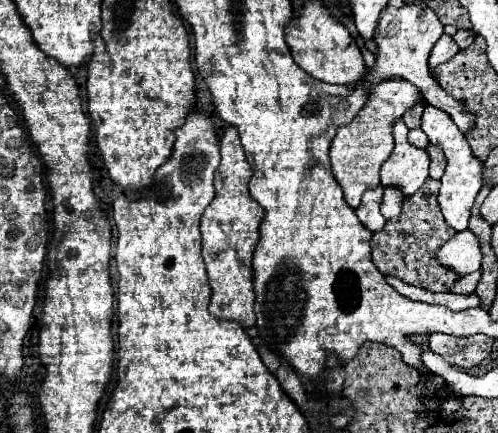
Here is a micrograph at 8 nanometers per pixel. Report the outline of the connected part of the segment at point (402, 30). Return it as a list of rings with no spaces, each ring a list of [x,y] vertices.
[[[406,4],[402,8],[390,8],[386,6],[380,14],[380,22],[376,26],[376,30],[384,30],[388,36],[380,36],[376,32],[374,40],[378,44],[378,58],[376,58],[376,66],[370,70],[370,82],[382,82],[388,80],[392,76],[404,78],[412,84],[416,84],[426,102],[436,106],[436,108],[446,108],[446,114],[450,114],[450,118],[454,120],[454,124],[458,126],[458,130],[464,134],[474,126],[474,116],[468,112],[468,108],[456,100],[454,96],[448,96],[438,82],[428,74],[428,56],[430,50],[434,48],[434,44],[438,42],[438,38],[444,34],[444,26],[440,24],[440,20],[436,18],[436,14],[426,8],[424,4]]]

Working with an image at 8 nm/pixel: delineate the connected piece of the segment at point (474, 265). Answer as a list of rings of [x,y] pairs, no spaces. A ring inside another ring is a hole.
[[[456,232],[448,242],[444,242],[438,252],[436,260],[456,272],[458,276],[466,276],[474,270],[480,270],[482,254],[478,246],[478,238],[472,232]]]

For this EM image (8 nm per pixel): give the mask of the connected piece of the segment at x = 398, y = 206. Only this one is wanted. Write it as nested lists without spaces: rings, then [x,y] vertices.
[[[386,188],[384,190],[384,198],[380,204],[380,212],[384,218],[398,218],[402,212],[402,202],[404,202],[404,194],[398,188]]]

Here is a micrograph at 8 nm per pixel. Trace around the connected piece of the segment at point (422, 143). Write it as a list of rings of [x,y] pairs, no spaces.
[[[418,128],[418,130],[410,130],[408,132],[408,142],[412,144],[412,146],[420,146],[420,148],[426,148],[430,142],[428,142],[428,136]]]

